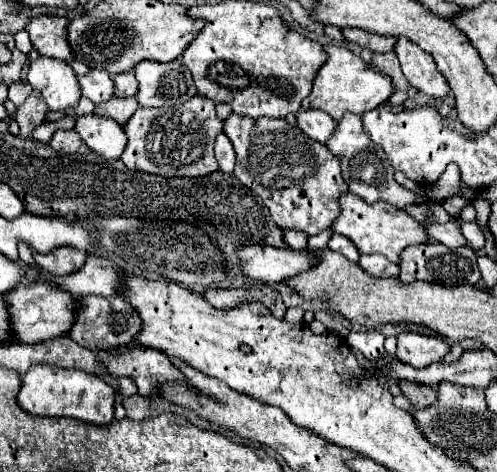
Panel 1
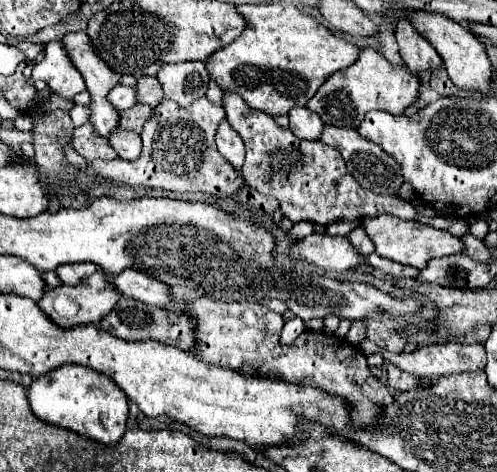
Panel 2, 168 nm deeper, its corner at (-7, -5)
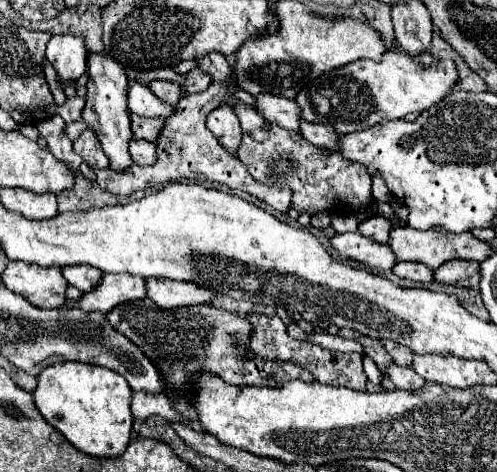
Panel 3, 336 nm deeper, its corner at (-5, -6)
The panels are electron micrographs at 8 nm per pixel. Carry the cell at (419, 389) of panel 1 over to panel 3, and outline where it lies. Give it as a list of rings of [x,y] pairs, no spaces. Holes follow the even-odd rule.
[[[342,328],[338,334],[344,336],[344,338],[352,338],[352,340],[356,340],[356,342],[360,342],[362,348],[364,348],[364,354],[370,356],[370,358],[378,364],[380,370],[386,370],[386,364],[392,362],[392,358],[388,356],[388,352],[384,350],[384,346],[382,346],[380,340],[374,340],[374,338],[362,336],[362,334],[358,334],[358,332],[350,330],[350,328]]]

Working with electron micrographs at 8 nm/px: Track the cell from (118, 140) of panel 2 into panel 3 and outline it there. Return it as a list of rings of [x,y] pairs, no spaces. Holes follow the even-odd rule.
[[[130,140],[130,154],[138,166],[148,166],[156,162],[156,144],[146,140]]]

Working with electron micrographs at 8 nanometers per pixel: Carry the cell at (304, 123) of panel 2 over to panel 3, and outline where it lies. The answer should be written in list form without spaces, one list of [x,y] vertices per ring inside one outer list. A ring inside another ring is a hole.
[[[258,94],[254,108],[266,116],[268,122],[274,122],[286,130],[298,132],[300,128],[300,110],[294,100],[278,98],[272,94]]]

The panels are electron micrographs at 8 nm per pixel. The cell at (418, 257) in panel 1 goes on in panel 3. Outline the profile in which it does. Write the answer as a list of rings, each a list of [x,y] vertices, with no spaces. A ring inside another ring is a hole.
[[[450,260],[434,270],[434,280],[460,288],[478,288],[480,264],[468,260]]]

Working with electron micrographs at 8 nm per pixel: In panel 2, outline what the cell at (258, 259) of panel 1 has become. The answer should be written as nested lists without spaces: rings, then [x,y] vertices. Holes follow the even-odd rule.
[[[320,233],[294,243],[288,255],[294,261],[306,261],[322,271],[348,271],[366,261],[354,251],[346,237],[328,237]]]

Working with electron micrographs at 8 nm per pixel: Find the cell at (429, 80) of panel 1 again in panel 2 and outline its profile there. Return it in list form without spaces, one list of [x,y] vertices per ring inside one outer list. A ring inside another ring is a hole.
[[[400,21],[394,33],[408,71],[418,75],[422,71],[436,71],[442,67],[442,59],[436,53],[436,49],[432,49],[432,45],[426,39],[422,39],[408,21]]]

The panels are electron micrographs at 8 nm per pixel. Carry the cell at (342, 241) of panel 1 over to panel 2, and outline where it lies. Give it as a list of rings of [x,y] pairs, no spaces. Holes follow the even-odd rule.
[[[356,227],[354,231],[348,233],[348,241],[352,243],[352,247],[362,255],[362,257],[368,257],[372,251],[374,251],[374,243],[370,241],[370,237],[364,233],[362,227]]]

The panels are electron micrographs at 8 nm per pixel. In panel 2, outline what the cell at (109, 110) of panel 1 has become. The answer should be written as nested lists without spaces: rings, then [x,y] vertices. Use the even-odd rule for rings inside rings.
[[[136,103],[132,109],[120,111],[118,127],[120,127],[120,129],[130,129],[130,131],[140,133],[140,131],[142,131],[144,121],[146,121],[150,115],[152,115],[152,107],[142,105],[142,103]]]

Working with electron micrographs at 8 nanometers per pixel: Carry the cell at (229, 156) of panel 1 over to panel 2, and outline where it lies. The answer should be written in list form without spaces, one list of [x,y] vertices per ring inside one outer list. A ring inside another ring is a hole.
[[[222,121],[218,131],[216,131],[216,147],[218,153],[222,157],[226,157],[226,161],[230,165],[234,165],[234,169],[240,169],[244,163],[244,143],[240,139],[240,135],[228,125],[228,121]]]

